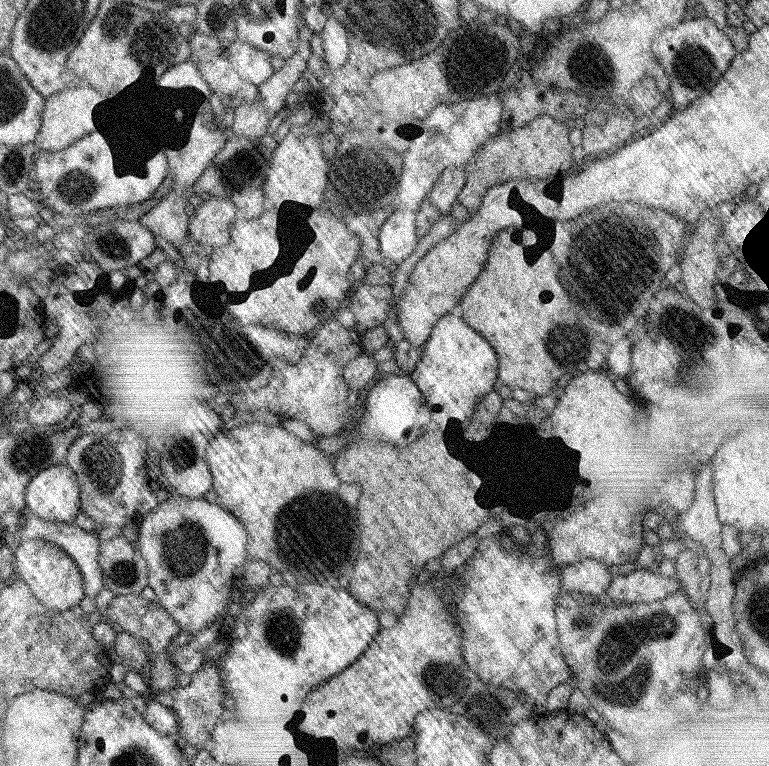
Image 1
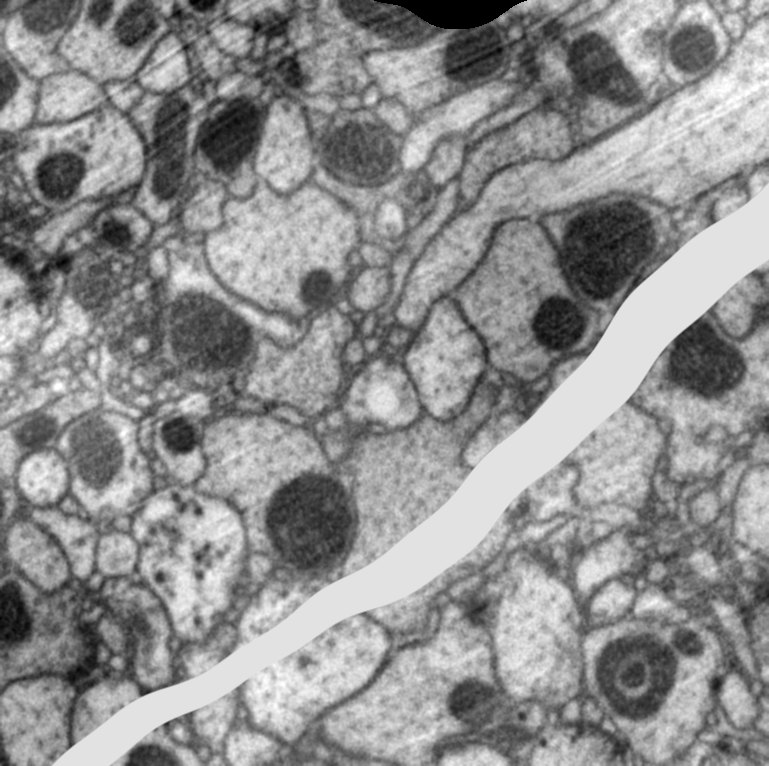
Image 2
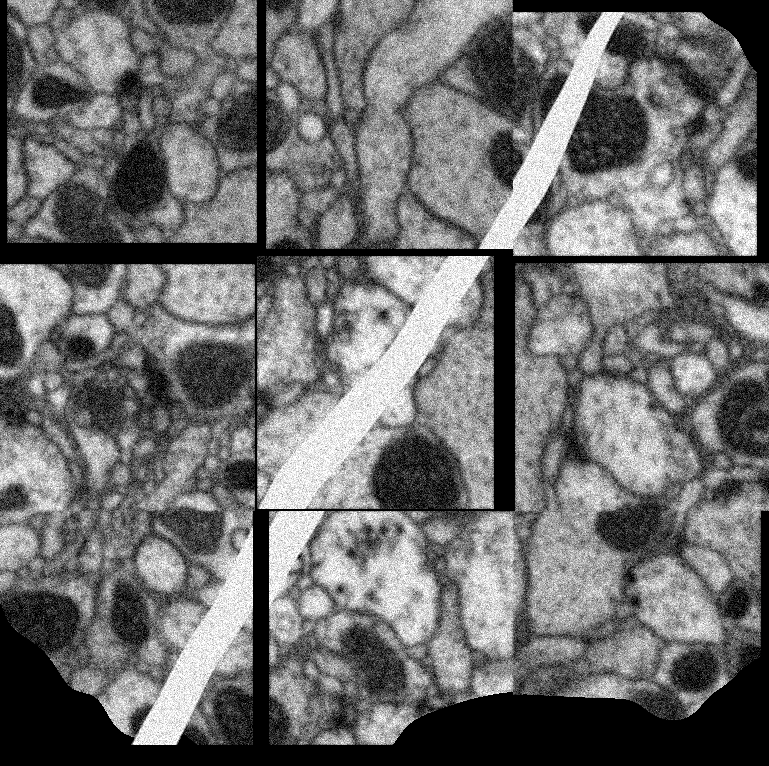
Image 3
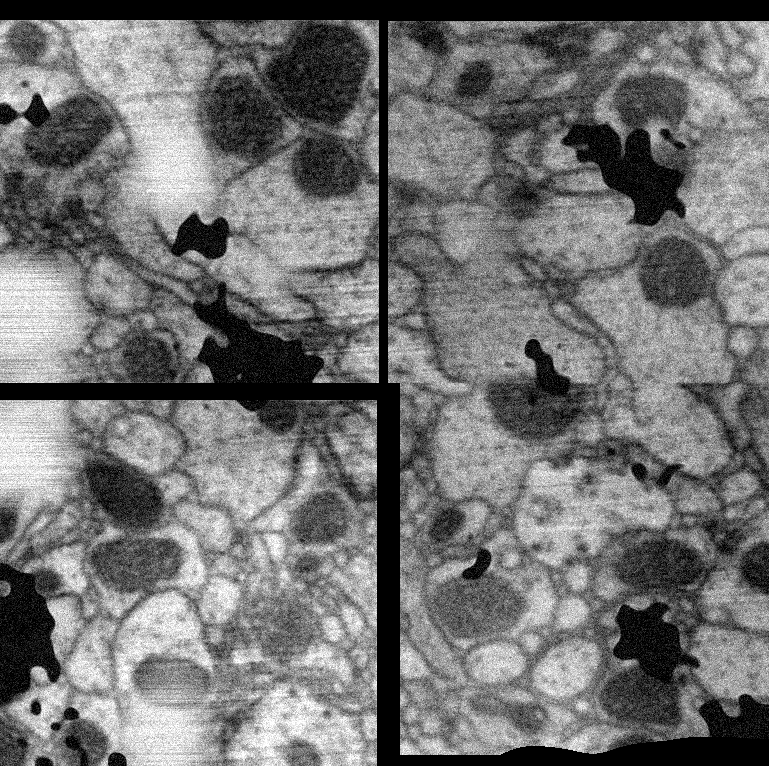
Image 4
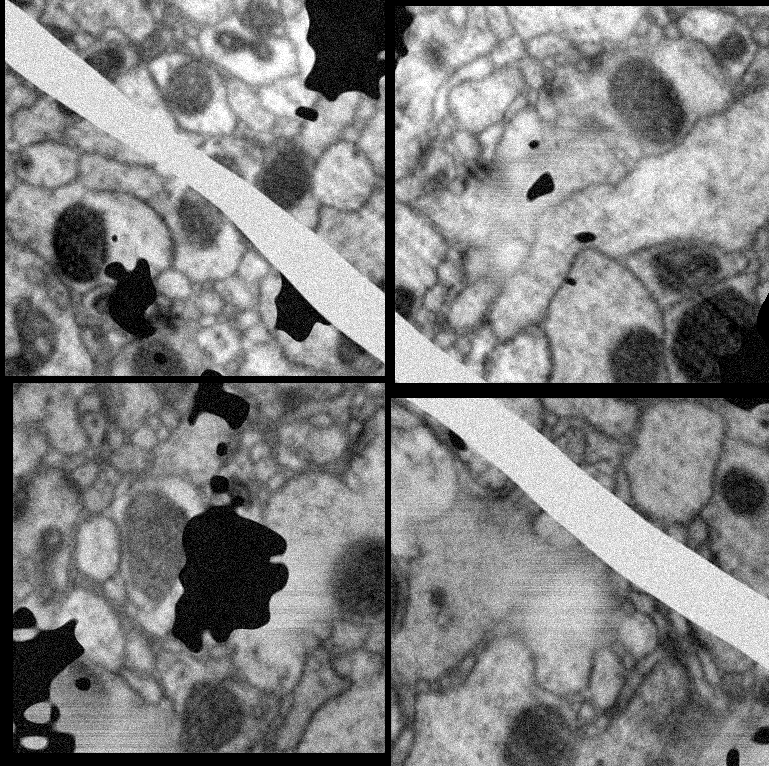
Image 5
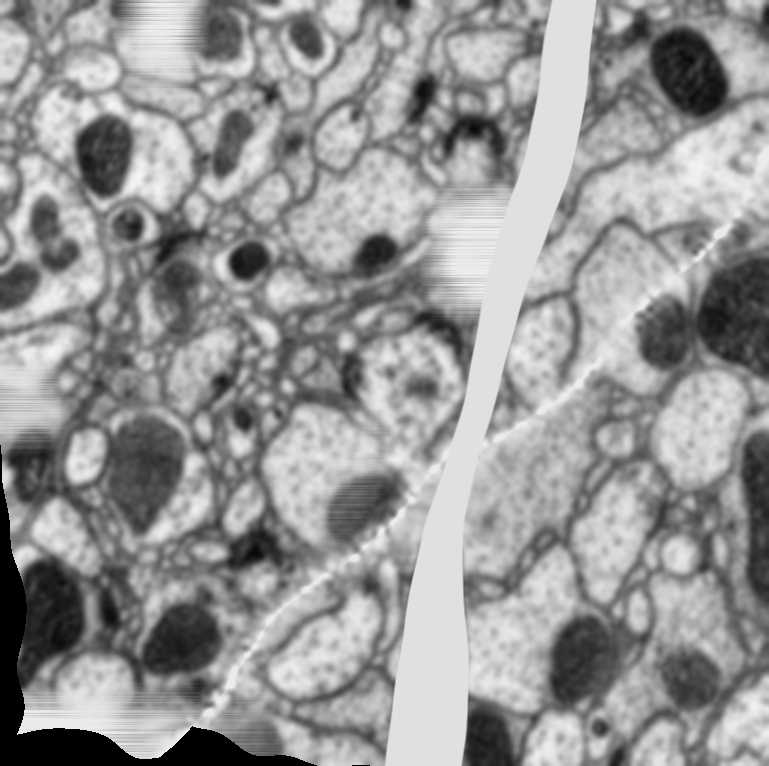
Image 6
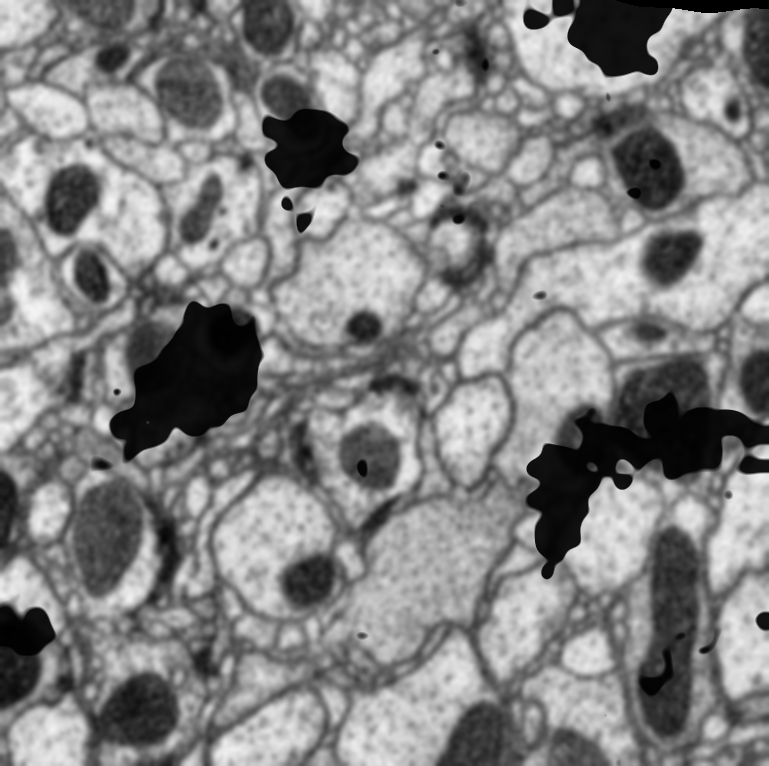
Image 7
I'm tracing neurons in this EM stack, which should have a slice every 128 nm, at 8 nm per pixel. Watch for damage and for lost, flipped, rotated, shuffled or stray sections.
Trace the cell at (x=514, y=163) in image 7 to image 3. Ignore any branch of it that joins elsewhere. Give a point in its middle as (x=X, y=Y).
(x=295, y=58)

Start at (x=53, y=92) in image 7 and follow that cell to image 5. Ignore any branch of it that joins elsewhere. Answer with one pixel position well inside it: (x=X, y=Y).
(x=49, y=165)

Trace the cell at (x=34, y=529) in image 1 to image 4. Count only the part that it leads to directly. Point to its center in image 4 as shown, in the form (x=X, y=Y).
(x=573, y=613)

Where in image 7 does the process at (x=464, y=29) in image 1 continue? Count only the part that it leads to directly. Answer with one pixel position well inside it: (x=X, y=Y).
(x=482, y=140)

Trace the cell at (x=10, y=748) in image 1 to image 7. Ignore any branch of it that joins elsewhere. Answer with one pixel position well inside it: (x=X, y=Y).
(x=49, y=746)

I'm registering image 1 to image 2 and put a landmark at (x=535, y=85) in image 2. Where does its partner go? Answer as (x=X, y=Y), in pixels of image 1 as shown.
(x=542, y=94)

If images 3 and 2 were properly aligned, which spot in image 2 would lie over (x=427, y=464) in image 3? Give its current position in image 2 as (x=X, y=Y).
(x=335, y=511)

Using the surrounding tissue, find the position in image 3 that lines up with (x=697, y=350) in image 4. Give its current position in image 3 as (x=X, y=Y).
(x=592, y=582)

